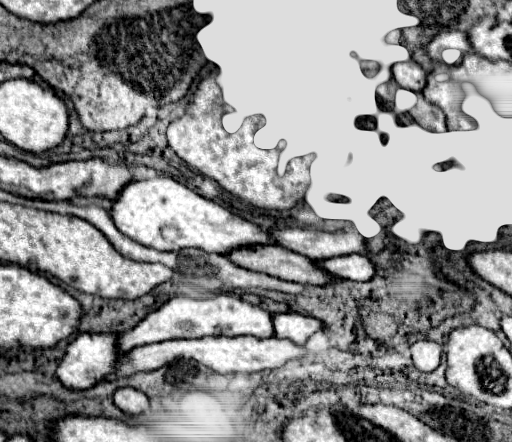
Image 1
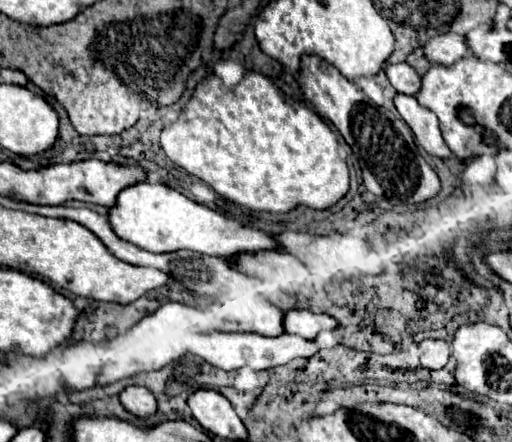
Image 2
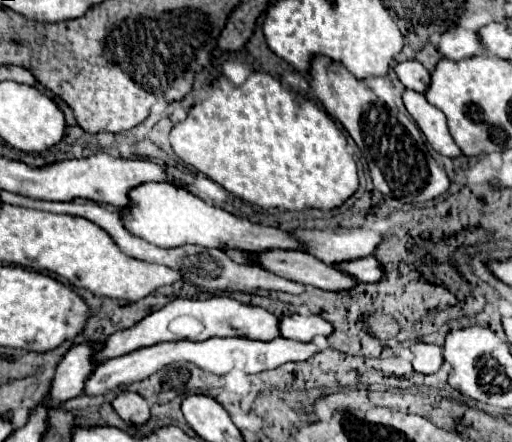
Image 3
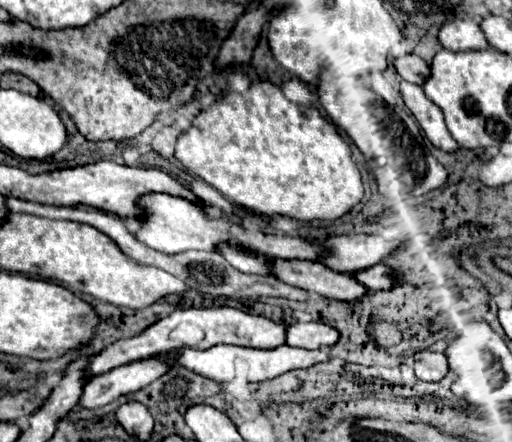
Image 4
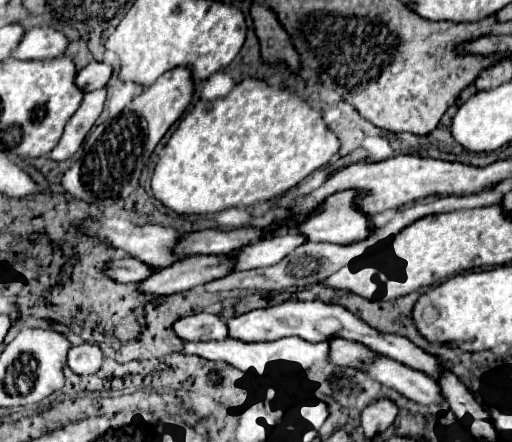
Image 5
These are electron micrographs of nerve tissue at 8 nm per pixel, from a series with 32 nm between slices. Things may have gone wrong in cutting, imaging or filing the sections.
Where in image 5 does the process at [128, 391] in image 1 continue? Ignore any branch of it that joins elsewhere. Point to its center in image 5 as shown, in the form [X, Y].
[381, 413]

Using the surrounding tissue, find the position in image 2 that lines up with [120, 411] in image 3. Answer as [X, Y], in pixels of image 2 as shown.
[128, 408]

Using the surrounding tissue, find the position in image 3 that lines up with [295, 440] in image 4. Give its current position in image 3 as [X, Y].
[292, 433]

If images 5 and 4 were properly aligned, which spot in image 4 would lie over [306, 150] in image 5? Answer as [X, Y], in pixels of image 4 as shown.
[208, 157]

